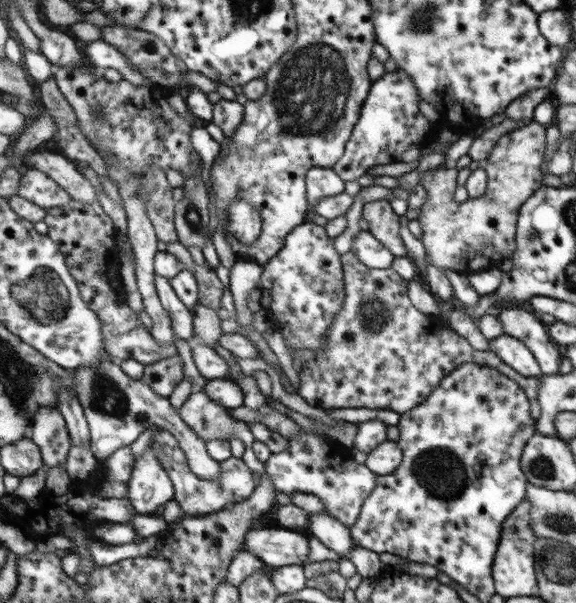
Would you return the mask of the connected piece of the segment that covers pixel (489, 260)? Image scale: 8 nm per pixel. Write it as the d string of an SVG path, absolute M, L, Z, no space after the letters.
M536 121L528 125L514 127L498 139L494 150L484 164L487 173L487 190L477 198L468 198L464 202L454 201L454 169L437 166L432 171L420 175L420 184L426 188L426 203L419 208L417 220L424 231L421 241L425 247L428 260L442 269L452 269L456 273L469 275L484 272L499 266L505 259L512 257L516 251L515 232L517 229L518 211L532 194L543 186L543 174L540 169L546 150L546 126Z

